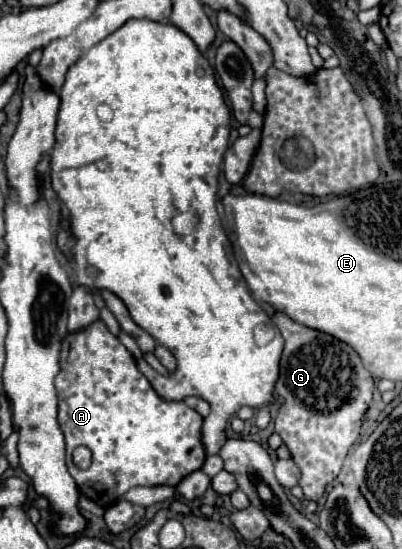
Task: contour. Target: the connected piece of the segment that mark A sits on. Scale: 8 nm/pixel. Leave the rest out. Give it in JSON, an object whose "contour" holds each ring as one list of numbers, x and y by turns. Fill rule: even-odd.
{"contour":[[96,320,80,332,70,332,62,342,60,372,56,376,58,390,58,424,66,440,68,472,76,480,80,492,94,500,98,506,114,504,120,494,126,494,132,486,178,486,178,480,204,464,206,452,200,440,202,416,184,402,162,400,146,376,138,370,132,354,120,344,120,340,106,328,102,320],[76,446,88,446,92,450,92,466,78,470,72,462]]}

